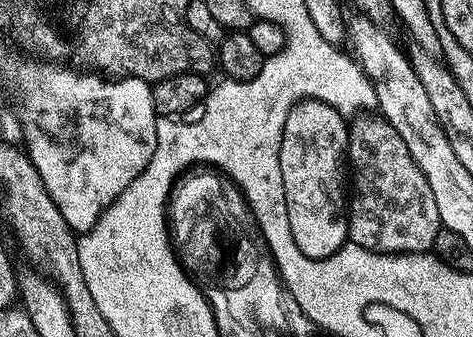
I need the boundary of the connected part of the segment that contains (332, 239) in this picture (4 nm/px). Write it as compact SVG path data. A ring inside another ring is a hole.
M302 99L294 105L281 125L281 144L279 145L279 173L283 173L283 193L287 201L287 217L289 218L289 232L293 238L293 247L301 255L312 259L329 259L340 247L344 247L349 238L349 216L347 214L347 152L349 149L349 128L346 116L337 112L335 107L327 105L318 99Z

